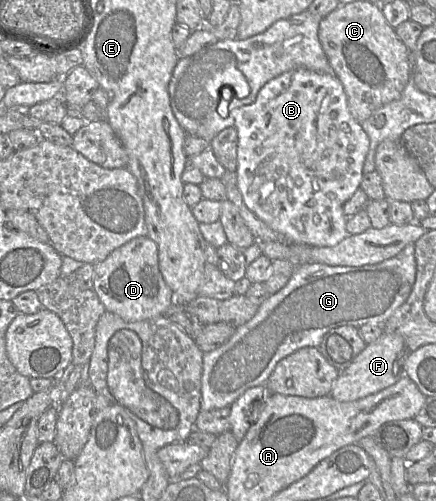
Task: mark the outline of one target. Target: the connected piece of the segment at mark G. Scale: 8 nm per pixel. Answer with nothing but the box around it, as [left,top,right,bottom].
[201,243,415,410]

